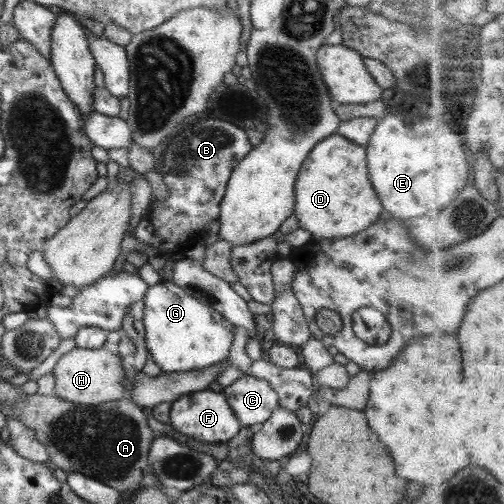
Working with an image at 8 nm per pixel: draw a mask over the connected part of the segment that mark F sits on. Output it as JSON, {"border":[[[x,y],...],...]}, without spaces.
{"border":[[[209,388],[200,391],[182,394],[170,406],[169,421],[167,422],[175,431],[191,436],[201,442],[222,442],[231,440],[241,425],[231,407],[227,404],[222,392],[211,391]]]}

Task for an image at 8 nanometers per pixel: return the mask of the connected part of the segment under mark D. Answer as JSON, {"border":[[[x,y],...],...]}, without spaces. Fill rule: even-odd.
{"border":[[[334,133],[317,142],[303,160],[295,179],[295,202],[292,214],[297,218],[298,227],[309,232],[310,240],[340,239],[357,234],[371,226],[381,214],[379,200],[369,184],[365,155],[364,146],[353,144],[343,136]]]}

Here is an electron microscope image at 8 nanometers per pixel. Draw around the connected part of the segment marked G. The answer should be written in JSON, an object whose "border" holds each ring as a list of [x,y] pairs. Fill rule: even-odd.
{"border":[[[165,280],[148,286],[142,301],[145,348],[161,372],[196,371],[228,358],[234,336],[232,324],[213,308]]]}

